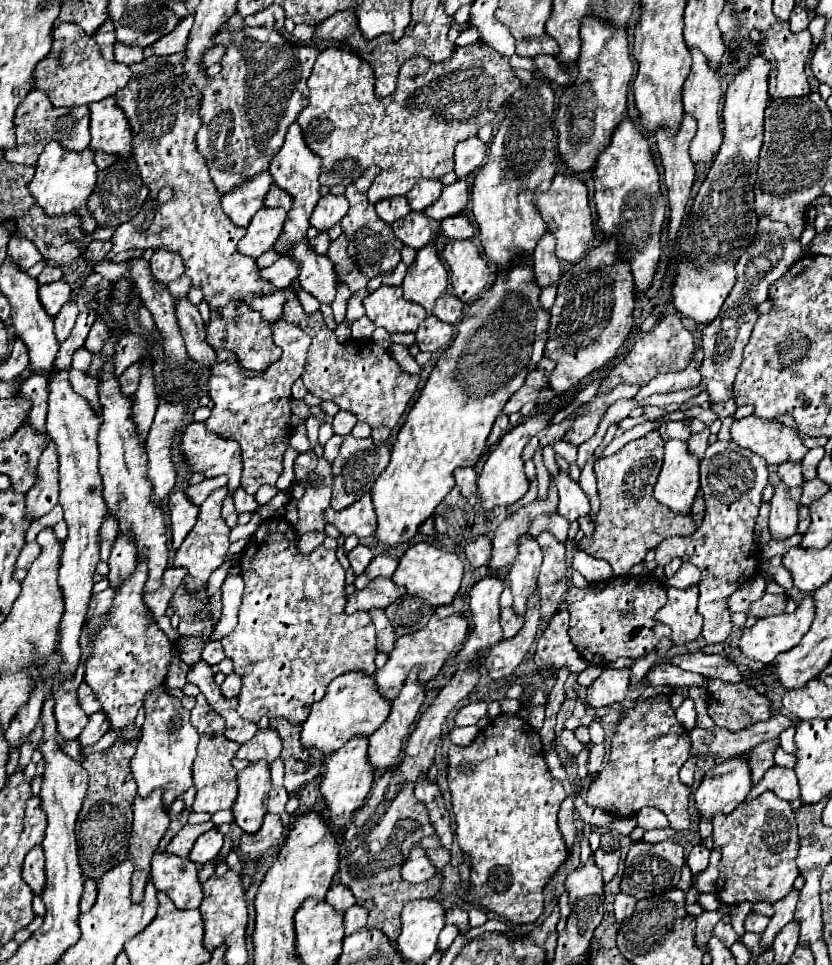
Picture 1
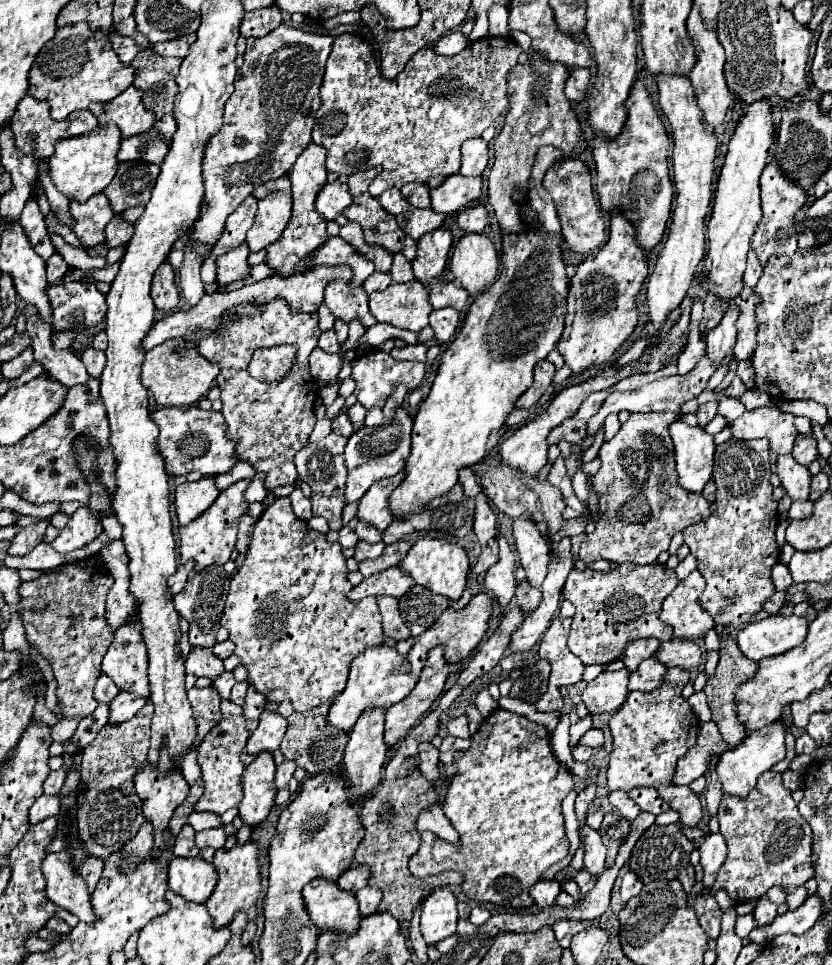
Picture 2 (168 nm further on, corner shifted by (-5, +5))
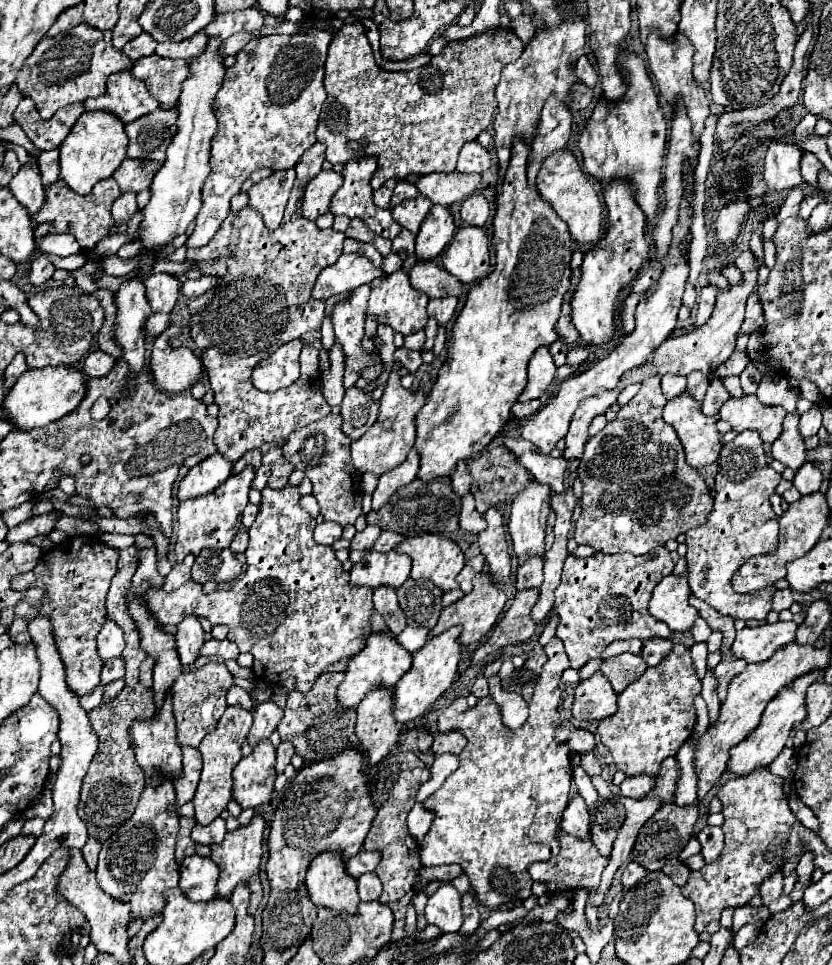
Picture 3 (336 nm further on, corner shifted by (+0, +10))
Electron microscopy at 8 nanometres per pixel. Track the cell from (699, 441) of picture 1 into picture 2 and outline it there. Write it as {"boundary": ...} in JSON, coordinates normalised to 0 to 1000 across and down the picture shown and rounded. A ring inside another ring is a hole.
{"boundary":[[[855,415],[855,417],[847,417],[840,421],[838,425],[838,433],[840,433],[840,441],[847,444],[862,429],[862,415]]]}

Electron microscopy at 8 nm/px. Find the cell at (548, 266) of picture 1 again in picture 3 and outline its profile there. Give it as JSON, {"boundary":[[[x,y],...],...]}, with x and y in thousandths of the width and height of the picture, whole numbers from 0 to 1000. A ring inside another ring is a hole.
{"boundary":[[[661,101],[651,113],[647,140],[639,148],[639,159],[635,163],[635,192],[644,190],[644,181],[654,169],[654,165],[671,154],[678,154],[685,142],[685,130],[688,119],[680,115],[680,111],[668,103]]]}

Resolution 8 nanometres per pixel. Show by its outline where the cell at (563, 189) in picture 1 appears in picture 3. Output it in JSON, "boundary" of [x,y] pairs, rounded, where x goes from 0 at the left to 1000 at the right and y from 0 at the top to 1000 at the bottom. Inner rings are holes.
{"boundary":[[[673,154],[673,156],[666,156],[663,161],[659,161],[644,183],[644,194],[647,194],[649,202],[663,212],[668,223],[678,231],[683,231],[683,237],[685,237],[685,244],[690,250],[695,250],[700,254],[709,254],[709,252],[716,252],[724,248],[724,241],[726,241],[724,208],[714,196],[712,188],[700,179],[688,156]]]}

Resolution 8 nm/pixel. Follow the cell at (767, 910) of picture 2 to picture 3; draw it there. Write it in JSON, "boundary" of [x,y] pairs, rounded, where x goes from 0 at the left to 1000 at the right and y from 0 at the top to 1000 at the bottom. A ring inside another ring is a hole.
{"boundary":[[[933,903],[930,907],[925,907],[921,911],[921,915],[916,915],[913,919],[913,930],[916,930],[916,938],[923,940],[928,934],[933,934],[940,927],[940,917],[942,917],[942,909],[938,903]]]}

